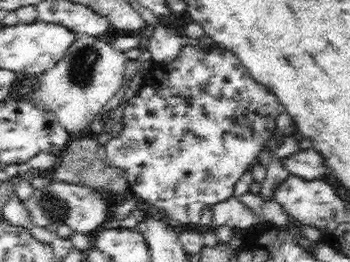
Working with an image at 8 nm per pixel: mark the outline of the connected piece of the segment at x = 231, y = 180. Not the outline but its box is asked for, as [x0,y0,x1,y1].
[106,46,283,229]

